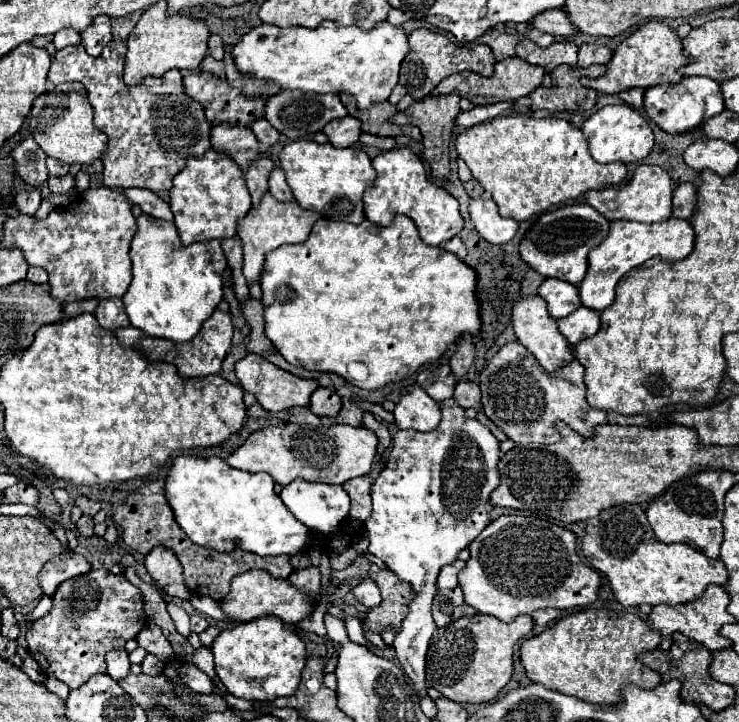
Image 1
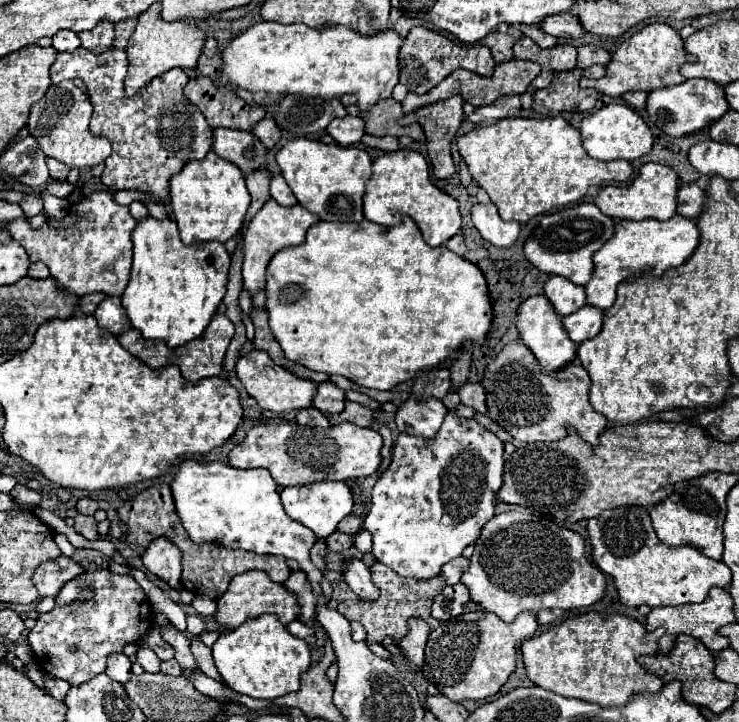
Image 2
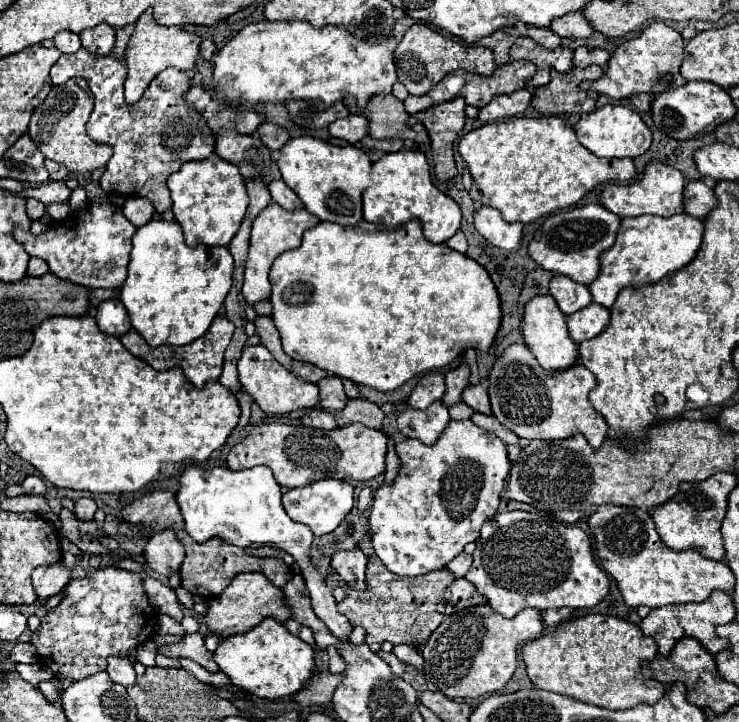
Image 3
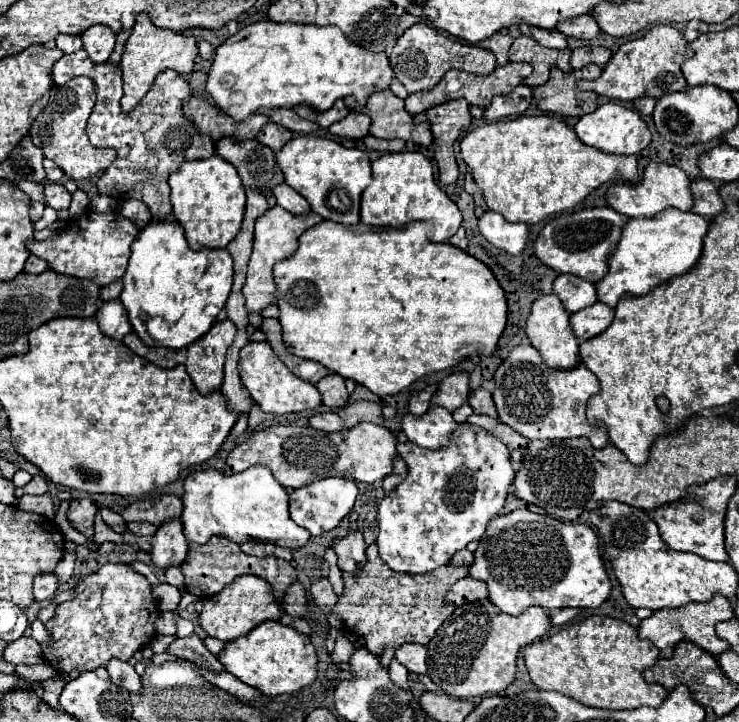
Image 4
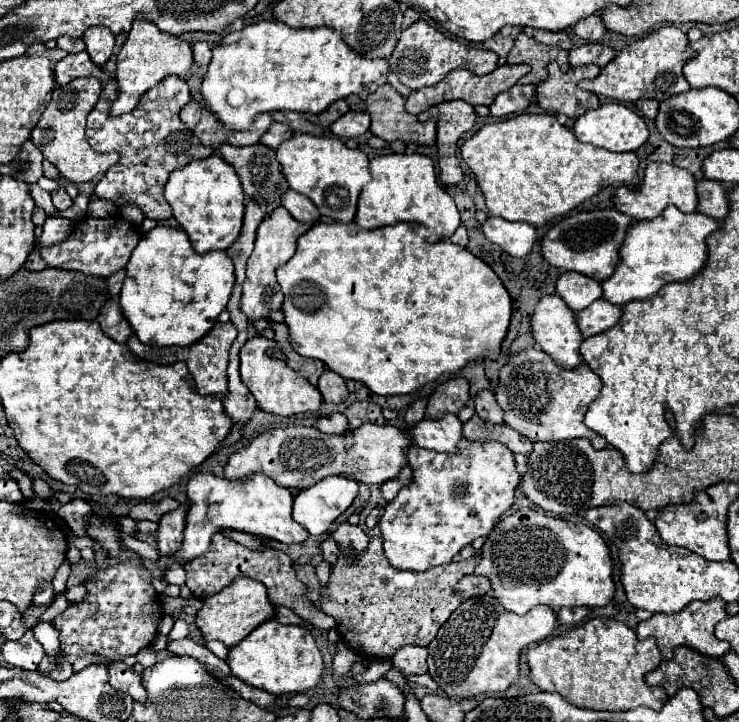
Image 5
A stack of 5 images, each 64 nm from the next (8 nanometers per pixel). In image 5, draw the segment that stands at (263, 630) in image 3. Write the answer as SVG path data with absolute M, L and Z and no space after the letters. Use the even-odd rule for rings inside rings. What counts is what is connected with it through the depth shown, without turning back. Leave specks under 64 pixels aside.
M276 618L266 620L256 630L252 630L242 642L234 644L228 652L226 664L230 666L236 678L274 696L314 688L324 670L322 654L316 648L312 634L302 626L284 626Z

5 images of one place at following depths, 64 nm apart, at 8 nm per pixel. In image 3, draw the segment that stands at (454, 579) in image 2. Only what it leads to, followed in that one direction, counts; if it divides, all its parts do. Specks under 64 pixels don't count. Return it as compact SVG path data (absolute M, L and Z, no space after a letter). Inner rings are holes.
M462 552L460 556L456 556L456 558L446 566L446 570L450 570L450 572L454 574L454 578L462 578L462 576L468 572L470 566L472 566L472 556Z

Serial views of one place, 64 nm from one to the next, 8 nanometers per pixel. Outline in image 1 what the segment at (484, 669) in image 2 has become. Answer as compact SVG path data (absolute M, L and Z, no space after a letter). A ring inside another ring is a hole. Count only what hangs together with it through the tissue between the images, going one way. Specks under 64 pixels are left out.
M474 614L456 620L446 628L438 628L426 656L426 684L454 702L490 702L508 684L512 676L514 646L524 640L532 628L534 622L528 614L520 614L508 624L488 614Z

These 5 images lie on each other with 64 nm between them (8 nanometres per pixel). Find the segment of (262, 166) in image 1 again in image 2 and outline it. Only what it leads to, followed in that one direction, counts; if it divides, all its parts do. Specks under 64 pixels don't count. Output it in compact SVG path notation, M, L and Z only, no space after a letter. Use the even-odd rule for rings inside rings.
M260 168L252 174L246 176L246 186L248 186L248 192L252 196L252 204L248 208L248 214L246 214L246 220L244 220L244 226L246 222L250 222L250 218L258 212L260 206L264 206L264 202L270 198L270 192L268 192L268 182L270 182L270 172L266 168Z

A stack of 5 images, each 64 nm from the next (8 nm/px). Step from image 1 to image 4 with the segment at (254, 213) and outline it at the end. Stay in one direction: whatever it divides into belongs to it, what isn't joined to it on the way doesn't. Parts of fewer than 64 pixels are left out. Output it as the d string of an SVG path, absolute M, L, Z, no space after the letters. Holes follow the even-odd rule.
M272 206L268 208L258 220L256 220L256 228L254 228L254 248L252 248L252 256L248 262L248 274L246 274L246 284L242 288L244 298L246 298L246 308L248 312L260 312L262 308L276 304L276 286L274 286L274 278L272 278L272 266L278 260L284 260L288 256L292 256L298 248L298 238L302 232L306 232L308 228L316 226L318 222L322 222L321 216L316 216L314 212L296 216L286 212L282 206Z

